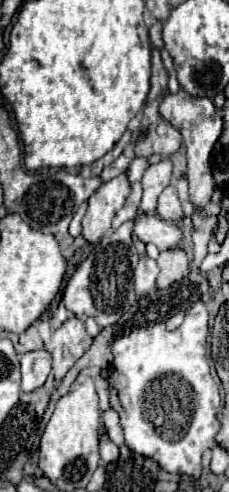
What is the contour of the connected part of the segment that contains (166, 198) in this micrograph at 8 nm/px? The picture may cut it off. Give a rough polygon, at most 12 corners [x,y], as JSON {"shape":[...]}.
{"shape":[[168,185],[156,213],[164,221],[180,221],[182,205],[176,185]]}

